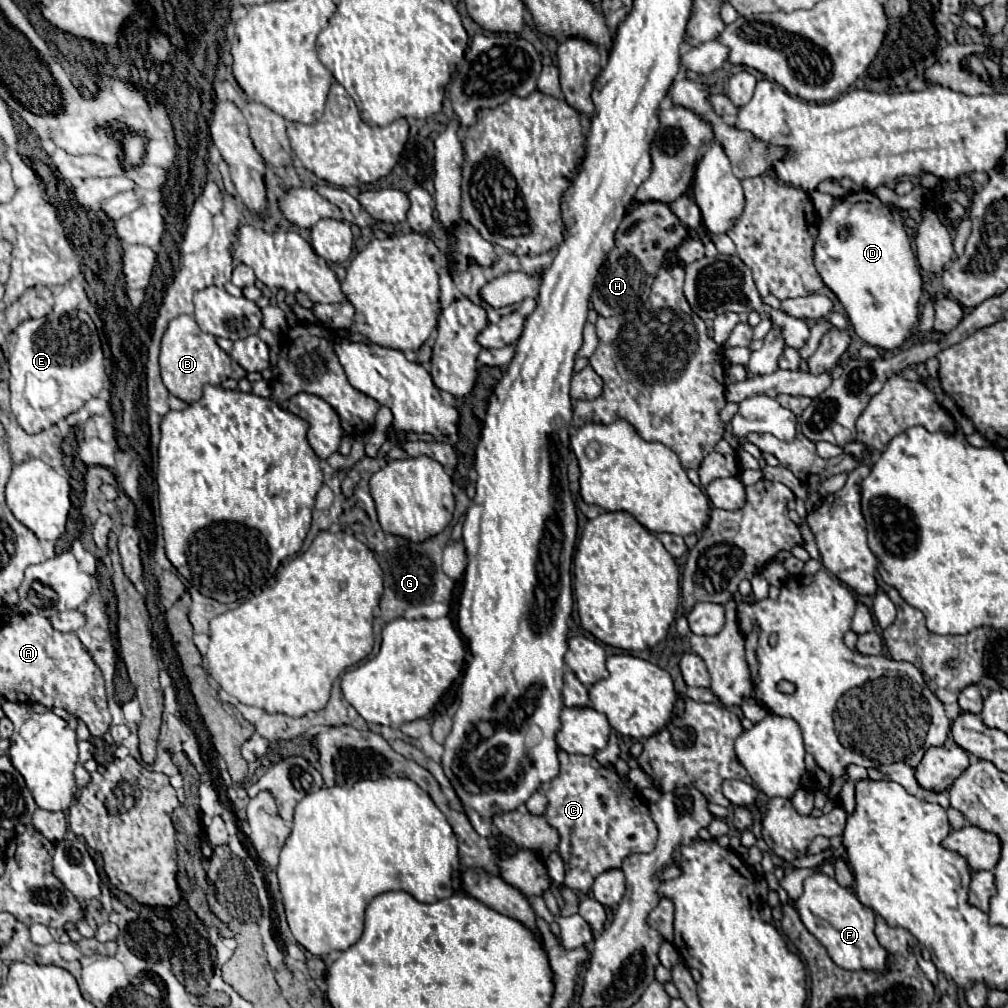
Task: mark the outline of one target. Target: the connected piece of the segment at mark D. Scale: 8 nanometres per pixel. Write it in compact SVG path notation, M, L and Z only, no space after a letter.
M869 191L849 193L835 201L829 219L819 225L815 267L825 285L843 303L855 333L865 343L893 351L911 337L919 321L923 279L897 209L883 205Z

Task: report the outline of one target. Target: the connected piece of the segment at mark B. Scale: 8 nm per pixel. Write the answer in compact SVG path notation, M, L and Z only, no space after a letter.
M179 315L169 323L161 341L159 365L161 365L163 383L169 389L169 393L173 393L185 403L199 401L203 395L203 385L207 383L221 385L231 375L229 355L221 347L217 349L215 337L209 333L203 333L191 315Z

